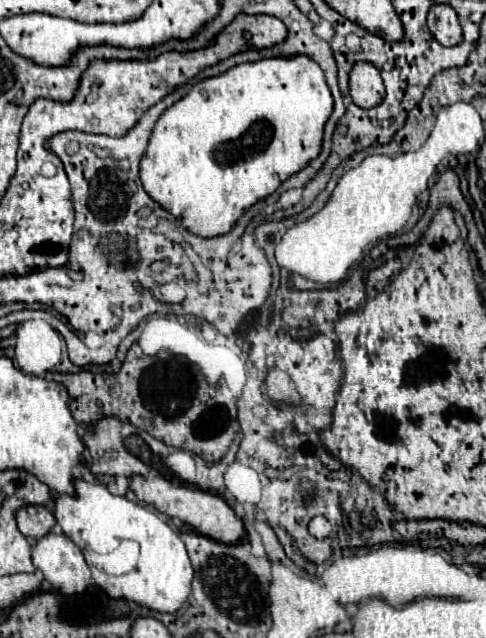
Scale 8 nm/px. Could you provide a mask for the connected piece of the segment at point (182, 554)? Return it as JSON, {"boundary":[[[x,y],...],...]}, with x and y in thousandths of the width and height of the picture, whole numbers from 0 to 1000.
{"boundary":[[[150,752],[154,774],[126,774],[109,784],[109,809],[117,824],[169,862],[179,856],[202,868],[233,867],[249,846],[286,850],[288,868],[265,898],[241,903],[204,903],[208,922],[228,937],[261,937],[323,959],[360,959],[385,940],[397,909],[397,887],[389,881],[377,846],[311,799],[228,774],[216,759]]]}

